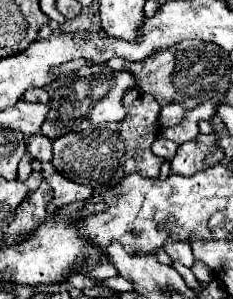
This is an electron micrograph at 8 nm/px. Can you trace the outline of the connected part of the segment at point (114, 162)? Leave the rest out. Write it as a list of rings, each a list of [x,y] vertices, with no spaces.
[[[138,86],[124,94],[122,104],[128,112],[122,122],[102,124],[82,134],[66,134],[62,138],[56,138],[52,164],[58,174],[78,184],[92,186],[94,190],[112,188],[130,172],[138,172],[144,178],[158,178],[164,160],[152,154],[150,144],[154,142],[160,130],[158,126],[160,104],[154,100],[154,96],[142,92]]]

